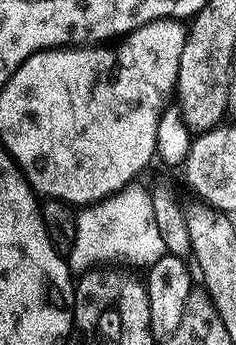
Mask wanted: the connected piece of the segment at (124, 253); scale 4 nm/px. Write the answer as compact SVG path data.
M136 186L124 187L105 199L99 199L76 211L76 240L66 255L69 271L91 271L107 261L123 261L125 264L133 263L128 264L133 268L147 269L166 254L162 236L158 234L158 225L154 221L150 190L147 186Z

